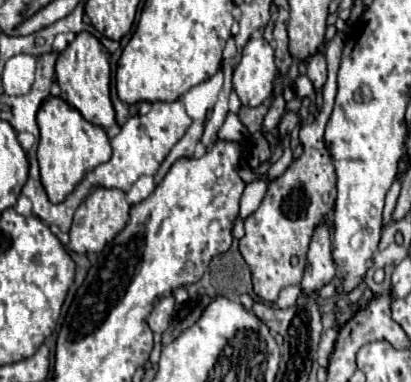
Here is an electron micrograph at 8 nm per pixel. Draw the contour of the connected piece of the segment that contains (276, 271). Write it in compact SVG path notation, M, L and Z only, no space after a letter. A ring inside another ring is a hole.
M337 32L335 38L325 48L329 76L323 86L323 110L317 114L313 124L301 126L299 132L303 154L285 170L283 176L269 182L261 206L245 220L245 236L239 240L239 252L253 274L255 294L261 296L265 302L275 302L281 288L301 282L305 268L305 254L313 236L313 228L323 218L331 218L333 214L333 202L337 194L335 168L323 142L323 130L331 116L337 94L337 70L341 64L341 50L343 50L343 34Z

